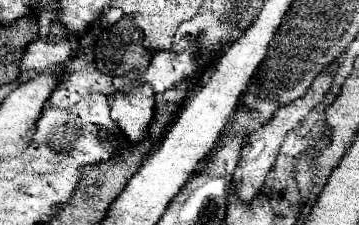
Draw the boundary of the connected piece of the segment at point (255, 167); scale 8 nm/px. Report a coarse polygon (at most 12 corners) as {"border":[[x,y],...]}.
{"border":[[331,64],[309,92],[279,108],[241,150],[233,190],[247,204],[261,192],[287,132],[323,100]]}

